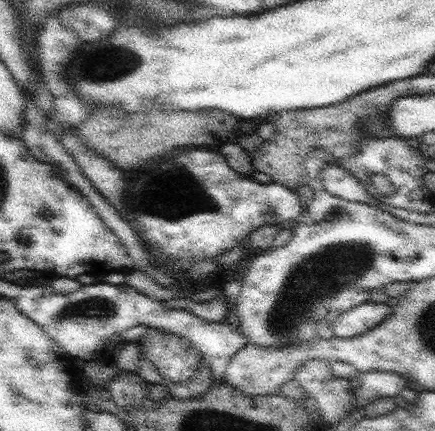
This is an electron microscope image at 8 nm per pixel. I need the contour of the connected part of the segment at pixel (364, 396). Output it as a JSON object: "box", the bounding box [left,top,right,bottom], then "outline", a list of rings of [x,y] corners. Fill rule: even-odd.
{"box":[352,371,410,410],"outline":[[[370,371],[361,374],[362,383],[360,386],[352,389],[356,405],[354,410],[368,406],[370,402],[374,402],[385,396],[399,396],[405,388],[410,389],[410,381],[396,372],[388,371]]]}

